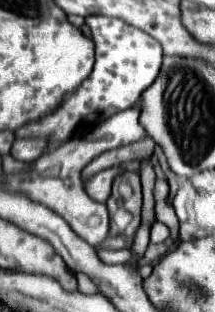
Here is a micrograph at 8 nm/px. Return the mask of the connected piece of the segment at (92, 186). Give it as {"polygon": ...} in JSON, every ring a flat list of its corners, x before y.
{"polygon":[[110,167,95,173,91,179,87,179,85,183,85,191,87,195,93,199,93,201,99,201,99,203,105,203,107,197,111,195,111,185,113,185,113,179,123,173,121,167]]}

